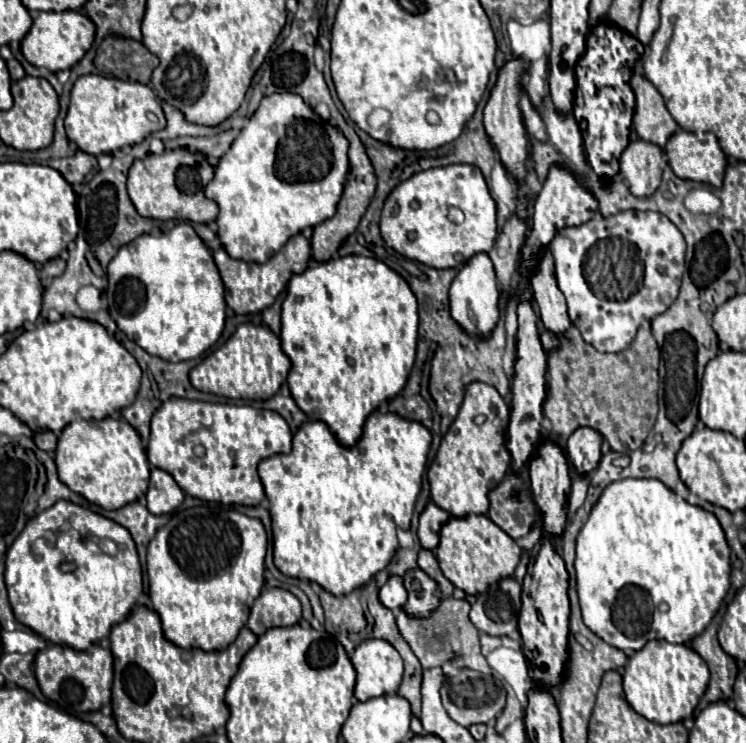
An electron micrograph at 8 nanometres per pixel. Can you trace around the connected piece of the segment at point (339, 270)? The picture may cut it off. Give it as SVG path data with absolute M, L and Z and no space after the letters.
M344 256L344 258L336 258L336 260L328 260L328 262L320 262L314 268L308 268L302 274L294 274L290 284L288 284L288 296L282 304L282 332L280 332L280 342L282 342L282 350L284 354L292 360L292 368L288 374L288 386L290 386L290 394L294 398L294 402L298 404L298 408L312 420L320 420L324 422L334 436L338 438L338 442L342 446L354 446L358 442L358 438L362 436L362 426L366 422L366 418L380 406L380 402L390 400L394 396L400 394L400 390L404 388L408 374L414 366L414 358L416 358L416 342L418 342L418 304L416 304L416 296L412 294L410 286L406 284L406 280L392 272L392 268L388 268L384 262L376 260L376 258L366 258L366 256Z

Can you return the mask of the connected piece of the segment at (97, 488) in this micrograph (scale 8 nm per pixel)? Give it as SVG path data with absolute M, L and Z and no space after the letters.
M74 420L62 430L56 448L58 478L88 502L104 508L118 510L136 502L149 486L150 466L146 452L140 446L138 432L126 420Z

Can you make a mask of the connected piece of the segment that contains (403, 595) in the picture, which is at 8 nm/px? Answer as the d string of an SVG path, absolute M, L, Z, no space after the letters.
M390 576L388 582L380 588L380 602L390 608L392 612L400 610L408 600L408 592L404 588L404 578L402 576Z

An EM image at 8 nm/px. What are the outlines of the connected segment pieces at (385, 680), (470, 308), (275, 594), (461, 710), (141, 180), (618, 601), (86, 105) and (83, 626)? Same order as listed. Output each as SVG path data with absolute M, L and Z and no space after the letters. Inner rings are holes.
M366 640L350 656L350 662L356 670L354 696L360 702L394 694L400 686L404 664L396 648L384 640Z
M480 252L474 254L464 268L456 274L456 278L452 280L450 286L450 312L452 318L470 334L474 336L486 336L488 332L492 332L492 328L498 322L498 286L496 286L496 274L492 268L492 260L488 258L488 254Z
M264 588L262 594L256 598L256 604L252 606L248 628L262 636L268 628L288 628L302 620L302 608L296 596L292 592L282 588Z
M462 668L456 676L448 678L442 684L440 694L442 694L442 704L448 712L448 716L462 726L486 724L488 720L494 720L506 704L506 692L498 680L494 680L492 676L484 676L480 672L468 670L468 668Z
M184 148L170 150L160 156L146 156L136 160L128 170L128 196L144 218L156 220L190 220L200 224L210 224L216 220L218 206L214 200L204 196L206 184L212 180L214 168L206 162L202 154L192 154Z
M626 478L626 480L618 480L612 482L600 496L600 500L594 504L588 522L584 524L578 542L576 542L576 578L578 578L578 598L580 598L580 606L582 606L582 618L584 624L596 634L600 636L606 644L630 654L636 652L640 648L644 648L644 644L652 638L662 638L674 644L686 644L692 638L696 638L706 626L708 622L714 618L714 614L718 612L728 588L730 588L730 548L724 536L724 530L720 526L720 522L716 520L716 516L712 516L710 512L704 512L698 506L692 506L680 498L676 498L676 494L666 488L660 480L636 480L636 478ZM660 602L668 604L668 612L660 612L658 606Z
M86 74L74 82L64 126L68 138L82 152L98 156L112 154L122 146L140 144L146 136L162 130L166 126L166 118L150 86L133 80Z
M64 500L32 518L24 532L8 548L4 580L16 620L32 628L48 642L62 644L72 650L86 650L106 638L114 624L128 618L138 596L142 594L142 566L138 562L132 536L128 536L120 524L112 524L112 520L96 512ZM64 562L72 562L76 568L72 572L64 572Z

